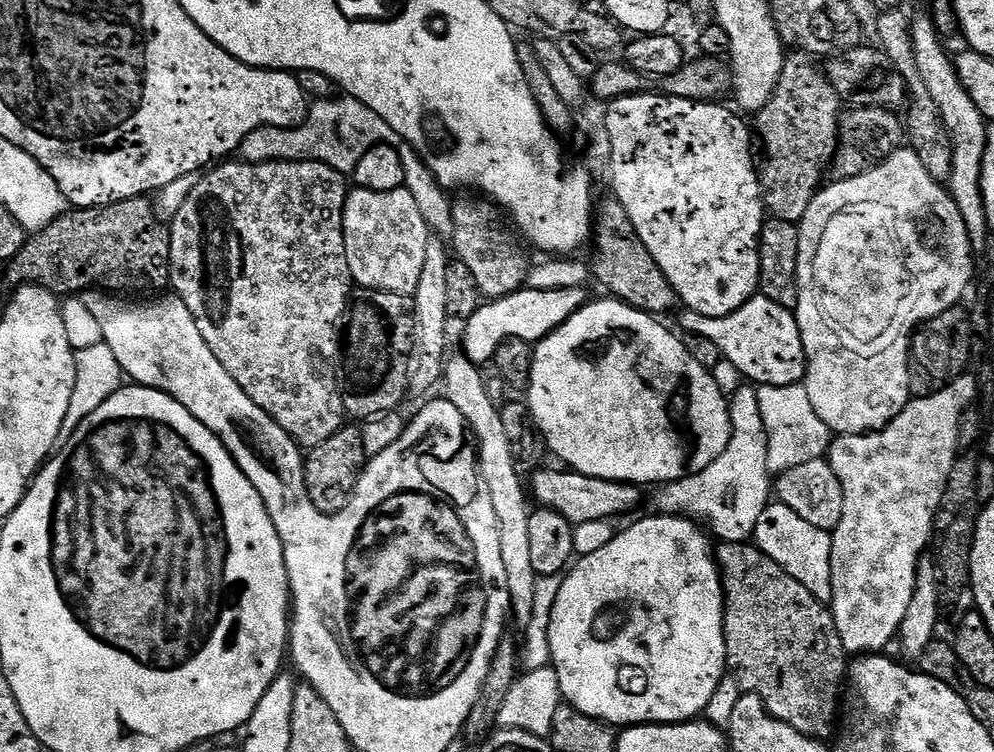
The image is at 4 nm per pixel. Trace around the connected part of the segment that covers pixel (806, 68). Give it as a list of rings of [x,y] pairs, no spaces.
[[[796,50],[785,59],[780,85],[770,102],[754,116],[754,132],[759,147],[764,147],[764,160],[762,156],[758,164],[760,194],[771,219],[796,224],[820,191],[820,175],[827,164],[829,167],[833,163],[834,141],[840,135],[840,104],[842,98],[813,57]]]

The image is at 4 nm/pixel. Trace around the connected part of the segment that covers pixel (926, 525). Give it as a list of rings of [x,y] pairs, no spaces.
[[[965,374],[959,376],[957,380],[953,380],[952,383],[947,384],[946,387],[934,394],[909,399],[906,407],[886,427],[879,428],[877,432],[836,436],[828,445],[827,462],[834,470],[834,474],[838,474],[838,482],[842,486],[842,518],[838,522],[838,526],[831,531],[830,578],[832,579],[832,598],[830,607],[834,622],[838,626],[838,638],[842,638],[844,651],[849,654],[880,654],[887,649],[884,647],[891,640],[893,643],[897,639],[902,626],[902,617],[906,615],[906,609],[910,606],[910,598],[914,598],[916,571],[920,565],[920,558],[925,555],[926,549],[929,547],[932,539],[932,523],[936,521],[936,511],[942,502],[942,494],[946,490],[950,470],[955,466],[958,453],[961,451],[961,449],[959,450],[960,423],[964,420],[964,411],[975,402],[976,392],[978,393],[978,380],[975,375]]]

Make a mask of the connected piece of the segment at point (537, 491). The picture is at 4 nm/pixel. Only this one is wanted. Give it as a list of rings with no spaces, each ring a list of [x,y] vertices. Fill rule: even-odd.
[[[545,466],[530,476],[530,496],[533,501],[536,500],[541,509],[558,512],[573,526],[582,522],[598,522],[599,520],[615,521],[616,516],[624,516],[627,512],[632,512],[640,504],[641,489],[634,484],[623,484],[621,480],[603,480],[602,478],[590,478],[583,476],[581,472],[571,470],[559,470],[555,472],[551,466]]]

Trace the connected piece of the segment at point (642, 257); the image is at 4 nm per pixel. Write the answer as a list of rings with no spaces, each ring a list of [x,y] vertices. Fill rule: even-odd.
[[[608,194],[604,201],[597,203],[594,208],[594,227],[590,237],[592,260],[590,272],[609,297],[618,299],[639,312],[649,312],[657,318],[664,318],[667,312],[675,313],[678,308],[676,291],[670,286],[670,278],[662,274],[658,262],[646,250],[646,242],[638,238],[634,230],[634,222],[630,222],[630,214],[626,214],[626,206],[616,199],[615,195]]]

